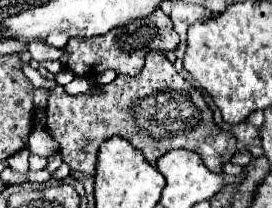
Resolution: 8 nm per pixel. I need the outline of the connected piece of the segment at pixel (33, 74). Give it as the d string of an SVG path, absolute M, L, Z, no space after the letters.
M23 64L23 68L21 68L21 70L23 70L23 74L33 82L33 86L35 86L35 88L45 86L45 88L49 88L49 90L51 90L51 88L55 86L55 82L51 82L51 80L47 80L47 78L43 78L43 76L41 76L35 68L31 68L29 64Z

